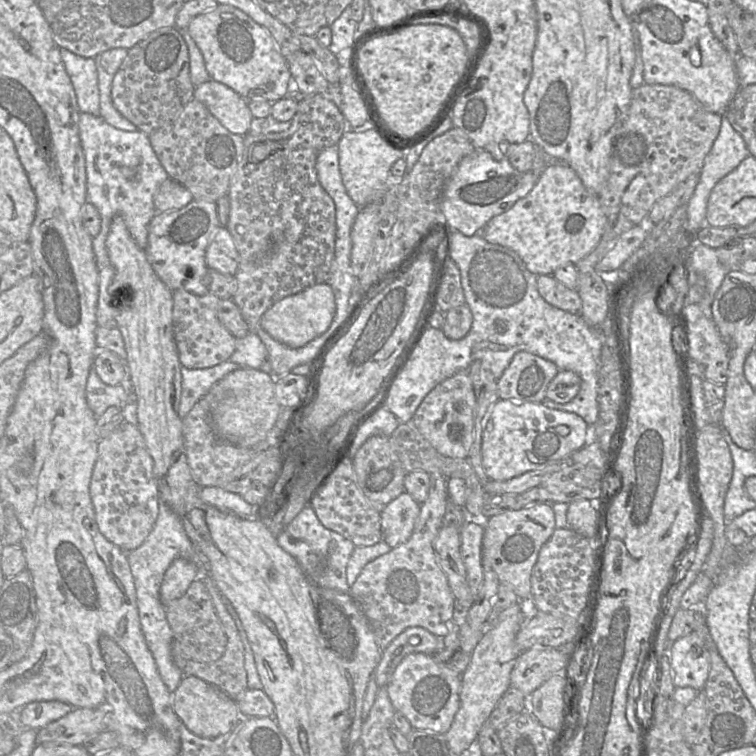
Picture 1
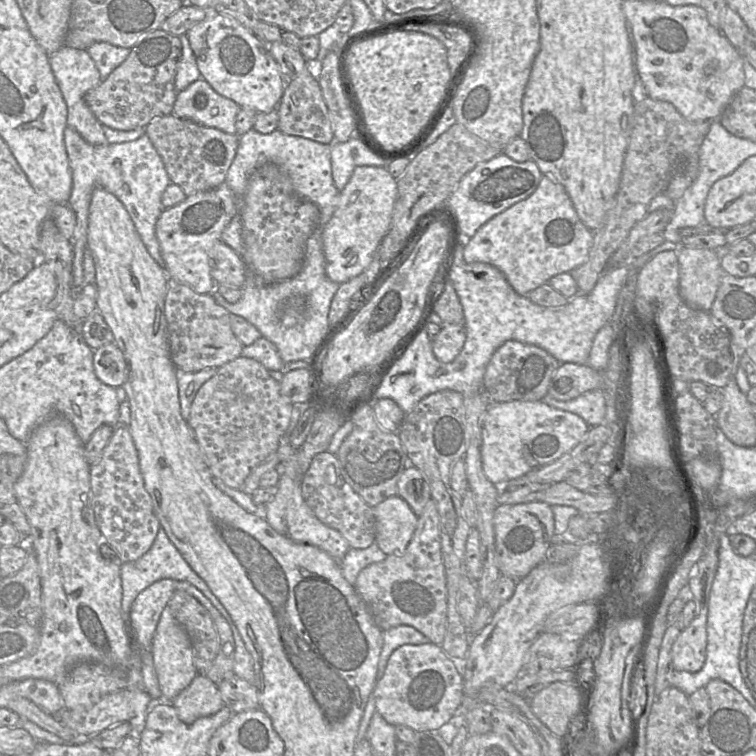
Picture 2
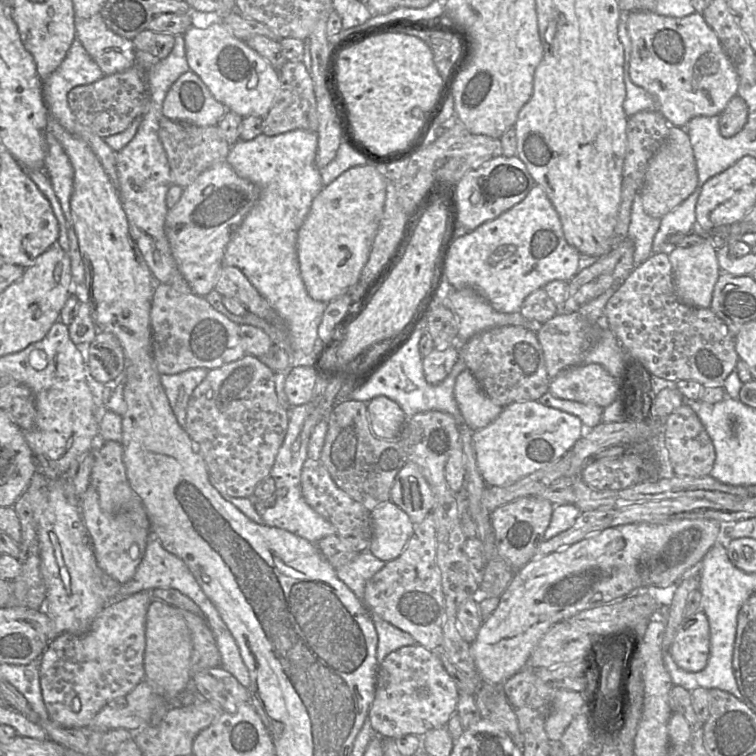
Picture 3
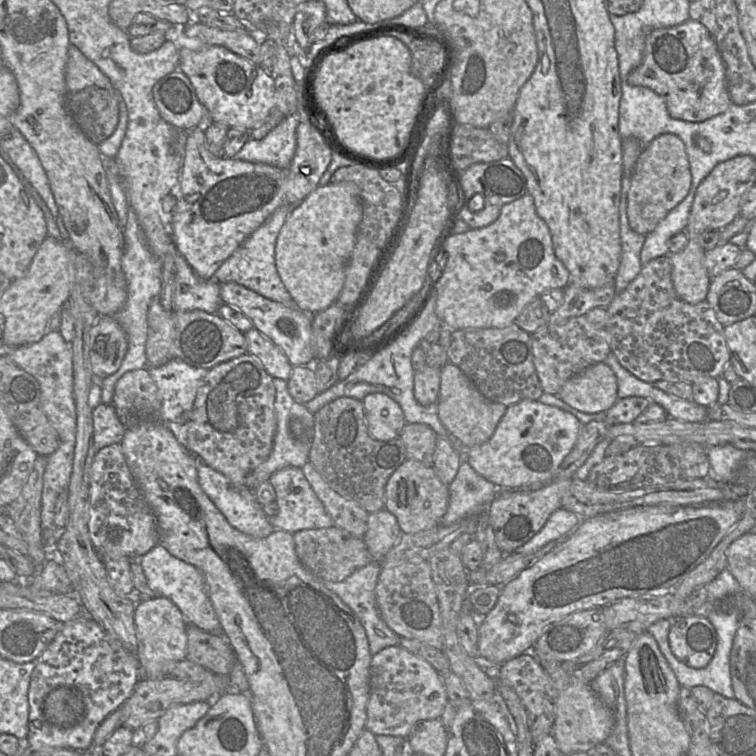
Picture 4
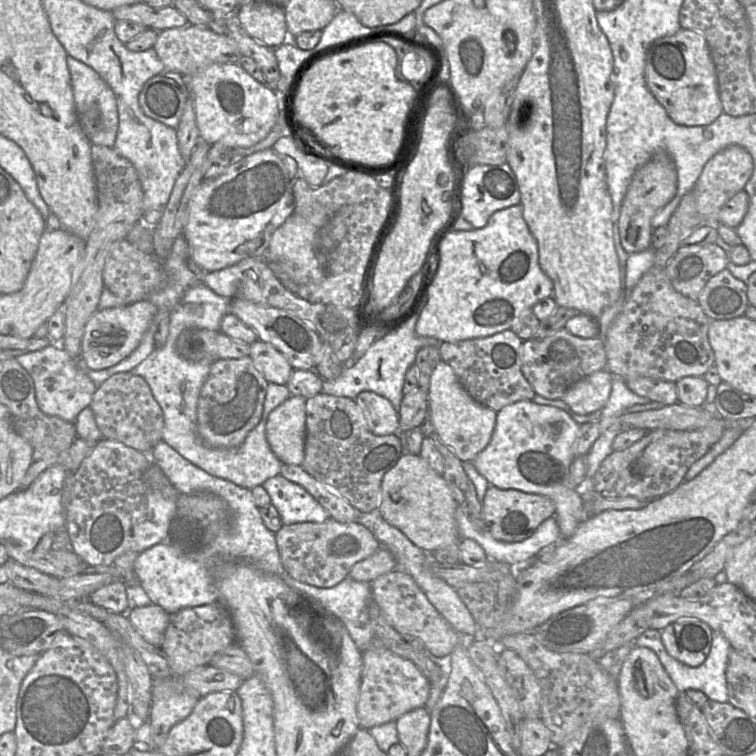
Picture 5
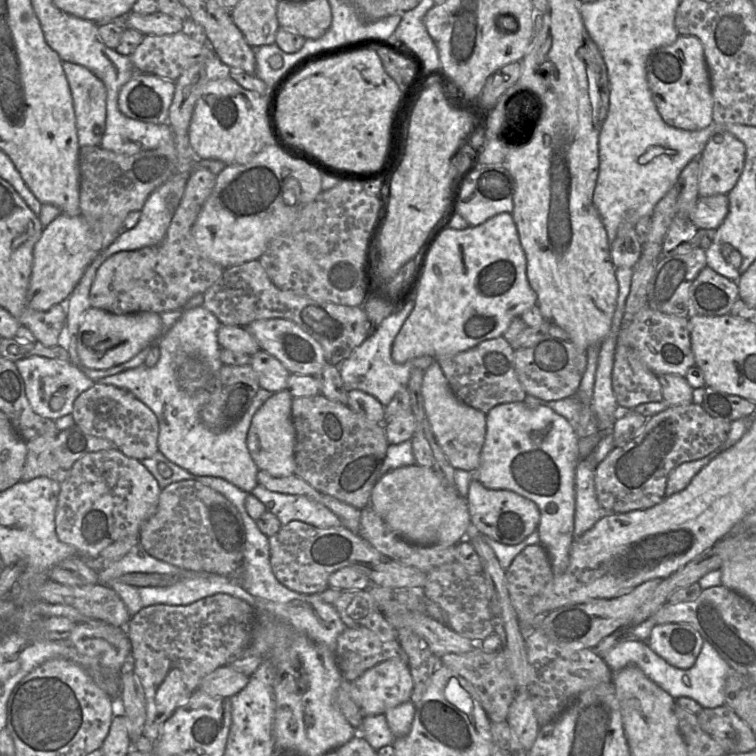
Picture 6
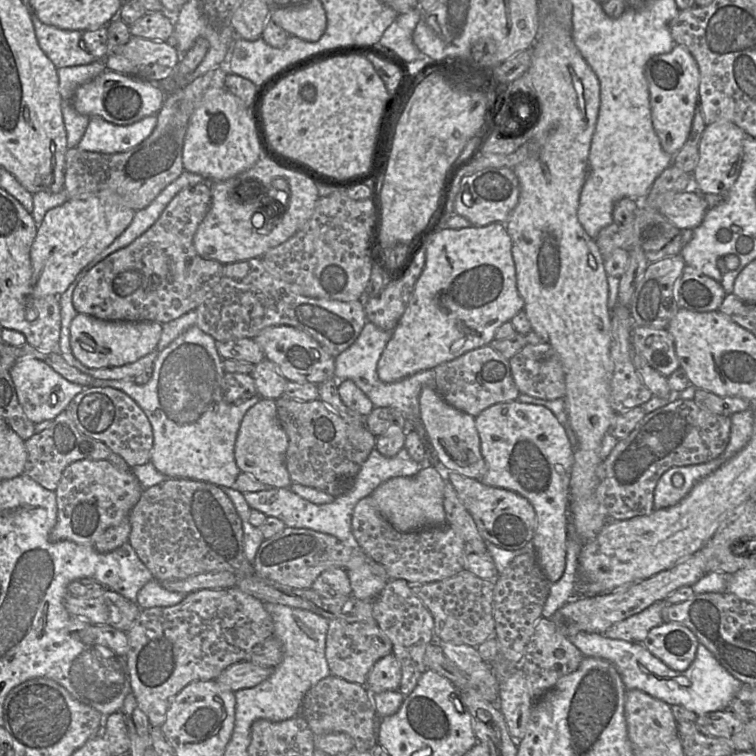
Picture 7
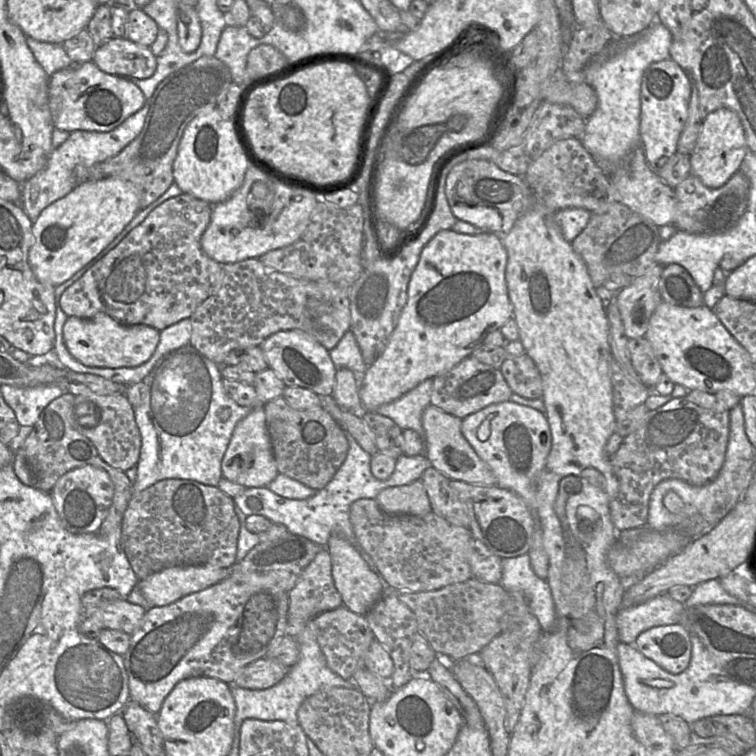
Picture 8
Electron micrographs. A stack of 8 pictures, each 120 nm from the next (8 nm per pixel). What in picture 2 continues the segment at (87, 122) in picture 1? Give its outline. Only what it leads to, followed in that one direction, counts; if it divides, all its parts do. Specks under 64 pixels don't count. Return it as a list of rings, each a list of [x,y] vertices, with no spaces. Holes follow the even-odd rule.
[[[71,127],[64,131],[66,149],[70,159],[72,173],[72,191],[69,197],[71,208],[76,215],[76,226],[73,234],[72,285],[75,290],[84,285],[83,259],[87,248],[87,230],[89,206],[92,192],[101,187],[115,195],[125,206],[135,228],[151,257],[160,267],[165,268],[160,246],[156,237],[156,222],[164,210],[162,194],[171,183],[163,161],[145,133],[138,139],[105,146],[94,146],[87,143]]]

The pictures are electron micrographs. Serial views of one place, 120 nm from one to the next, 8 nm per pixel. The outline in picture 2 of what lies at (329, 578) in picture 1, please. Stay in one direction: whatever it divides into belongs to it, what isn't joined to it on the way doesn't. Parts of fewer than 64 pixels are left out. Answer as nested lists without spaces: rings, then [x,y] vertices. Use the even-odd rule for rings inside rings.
[[[296,452],[280,462],[276,469],[279,473],[279,482],[274,498],[264,504],[265,520],[278,533],[293,541],[316,546],[337,561],[341,561],[350,549],[349,543],[337,530],[321,522],[306,504],[301,491],[301,476],[296,461]]]

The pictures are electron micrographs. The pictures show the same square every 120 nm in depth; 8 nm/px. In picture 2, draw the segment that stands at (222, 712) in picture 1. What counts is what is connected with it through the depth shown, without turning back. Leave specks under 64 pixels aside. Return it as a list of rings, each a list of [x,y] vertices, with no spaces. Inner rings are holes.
[[[197,674],[171,703],[179,719],[186,724],[211,716],[225,706],[217,685],[202,674]]]

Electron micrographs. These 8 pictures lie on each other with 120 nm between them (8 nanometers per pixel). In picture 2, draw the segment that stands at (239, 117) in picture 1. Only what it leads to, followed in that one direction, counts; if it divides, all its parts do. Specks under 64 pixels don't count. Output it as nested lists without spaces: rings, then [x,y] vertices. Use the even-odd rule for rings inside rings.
[[[198,79],[179,91],[172,114],[199,125],[235,134],[235,118],[240,107],[216,93],[203,79]]]

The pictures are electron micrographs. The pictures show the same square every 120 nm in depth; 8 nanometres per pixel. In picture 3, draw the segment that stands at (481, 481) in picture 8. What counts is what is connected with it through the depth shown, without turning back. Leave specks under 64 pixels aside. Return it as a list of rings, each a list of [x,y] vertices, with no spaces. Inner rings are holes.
[[[468,369],[457,376],[454,397],[465,424],[473,431],[489,425],[503,410],[484,393]]]

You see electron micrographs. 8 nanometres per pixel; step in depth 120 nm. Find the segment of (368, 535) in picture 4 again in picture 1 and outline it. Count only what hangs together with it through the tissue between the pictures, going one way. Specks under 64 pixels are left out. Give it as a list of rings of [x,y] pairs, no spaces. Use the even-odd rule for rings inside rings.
[[[407,492],[401,493],[380,512],[382,540],[392,549],[408,541],[421,505]]]

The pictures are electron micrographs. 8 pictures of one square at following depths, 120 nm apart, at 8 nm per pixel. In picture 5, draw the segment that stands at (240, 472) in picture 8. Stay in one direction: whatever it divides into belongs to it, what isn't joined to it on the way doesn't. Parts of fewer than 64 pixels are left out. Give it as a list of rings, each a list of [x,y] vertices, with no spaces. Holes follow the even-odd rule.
[[[291,395],[271,411],[266,423],[267,442],[283,465],[301,466],[306,437],[306,399]]]

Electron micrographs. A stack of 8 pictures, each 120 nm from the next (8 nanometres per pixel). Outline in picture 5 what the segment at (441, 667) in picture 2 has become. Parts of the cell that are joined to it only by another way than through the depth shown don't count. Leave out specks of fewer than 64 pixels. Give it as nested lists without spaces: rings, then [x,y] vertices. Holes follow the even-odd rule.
[[[371,646],[363,653],[361,683],[357,700],[360,729],[369,730],[395,722],[403,714],[422,708],[428,700],[430,681],[410,660],[404,659],[383,646]]]

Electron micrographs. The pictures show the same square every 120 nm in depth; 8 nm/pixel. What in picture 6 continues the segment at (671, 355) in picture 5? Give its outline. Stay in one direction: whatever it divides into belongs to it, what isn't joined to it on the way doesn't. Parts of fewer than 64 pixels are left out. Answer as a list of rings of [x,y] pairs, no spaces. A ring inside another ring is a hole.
[[[644,306],[630,323],[623,325],[619,333],[619,343],[636,350],[641,361],[653,373],[685,377],[688,370],[695,366],[688,320],[688,317],[669,315]]]

